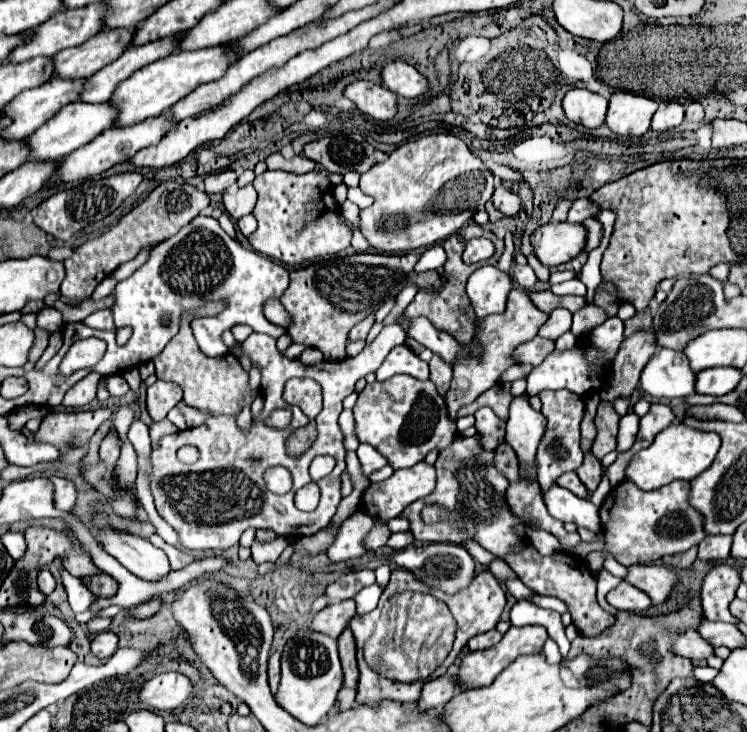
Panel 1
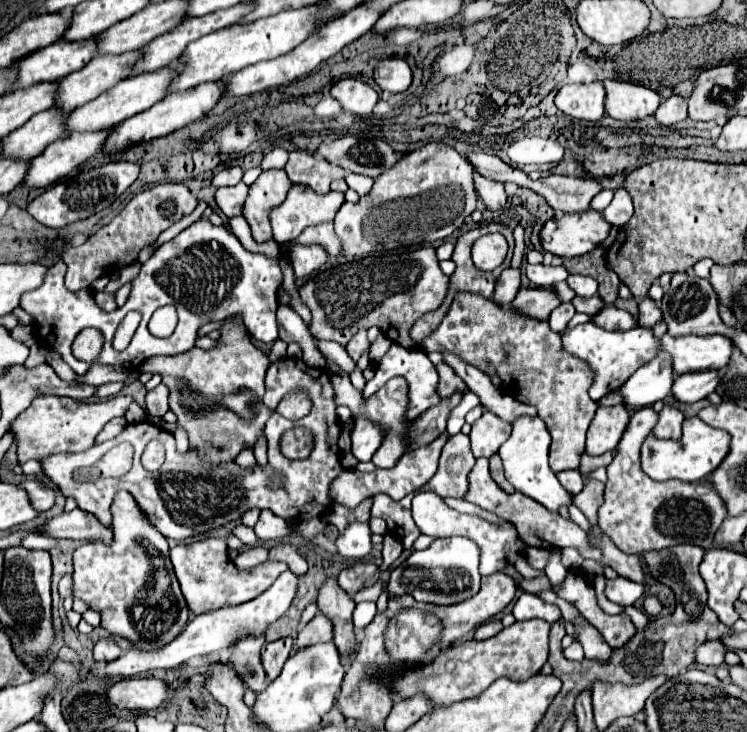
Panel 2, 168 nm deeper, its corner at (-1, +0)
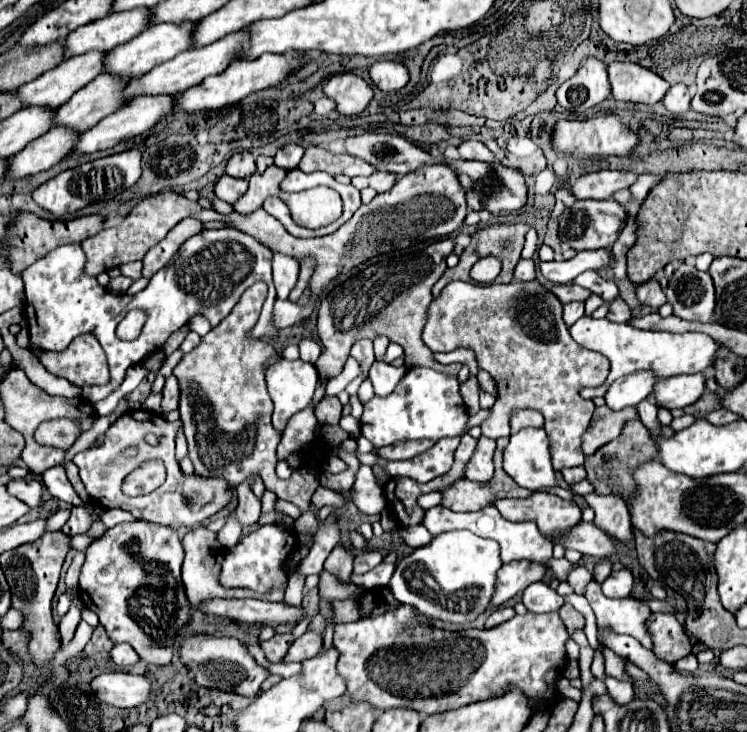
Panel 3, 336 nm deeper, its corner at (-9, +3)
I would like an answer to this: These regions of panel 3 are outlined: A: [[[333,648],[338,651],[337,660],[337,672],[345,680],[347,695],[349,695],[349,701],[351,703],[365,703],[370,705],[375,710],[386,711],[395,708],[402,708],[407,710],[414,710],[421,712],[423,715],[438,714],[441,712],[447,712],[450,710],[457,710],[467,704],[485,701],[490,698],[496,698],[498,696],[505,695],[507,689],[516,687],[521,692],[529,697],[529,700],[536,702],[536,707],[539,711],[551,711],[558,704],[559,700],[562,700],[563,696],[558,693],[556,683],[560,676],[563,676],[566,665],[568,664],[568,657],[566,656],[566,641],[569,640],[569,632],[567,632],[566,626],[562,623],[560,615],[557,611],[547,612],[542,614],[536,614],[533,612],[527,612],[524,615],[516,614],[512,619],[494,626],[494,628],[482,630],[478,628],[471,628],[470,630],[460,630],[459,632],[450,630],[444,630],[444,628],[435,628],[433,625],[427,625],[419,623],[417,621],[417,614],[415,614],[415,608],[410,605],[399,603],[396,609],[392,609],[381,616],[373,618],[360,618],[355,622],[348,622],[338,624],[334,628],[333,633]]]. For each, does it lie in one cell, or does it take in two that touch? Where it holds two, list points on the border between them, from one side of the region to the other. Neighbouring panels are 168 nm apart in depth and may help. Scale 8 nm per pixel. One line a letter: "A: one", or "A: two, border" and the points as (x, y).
A: one

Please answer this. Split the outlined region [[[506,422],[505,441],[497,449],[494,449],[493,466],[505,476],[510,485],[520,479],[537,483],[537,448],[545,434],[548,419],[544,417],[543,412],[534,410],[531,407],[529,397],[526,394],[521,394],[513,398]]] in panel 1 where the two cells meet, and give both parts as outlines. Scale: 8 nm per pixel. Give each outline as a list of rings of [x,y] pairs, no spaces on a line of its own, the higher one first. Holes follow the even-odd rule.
[[[521,394],[513,398],[506,422],[504,442],[513,448],[518,462],[519,478],[537,483],[537,448],[545,434],[548,419],[543,412],[531,407],[526,394]]]
[[[503,442],[497,449],[494,449],[493,466],[499,473],[505,476],[510,485],[520,480],[516,456],[513,448],[507,445],[507,443]]]

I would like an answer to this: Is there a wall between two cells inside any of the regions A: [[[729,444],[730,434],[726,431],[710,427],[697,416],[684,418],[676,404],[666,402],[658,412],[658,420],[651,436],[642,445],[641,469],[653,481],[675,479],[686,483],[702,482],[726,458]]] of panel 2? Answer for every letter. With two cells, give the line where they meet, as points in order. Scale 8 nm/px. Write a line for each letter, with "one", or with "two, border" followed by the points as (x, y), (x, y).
A: two, border (685, 418), (680, 427), (680, 436), (677, 439), (663, 439), (651, 436)

